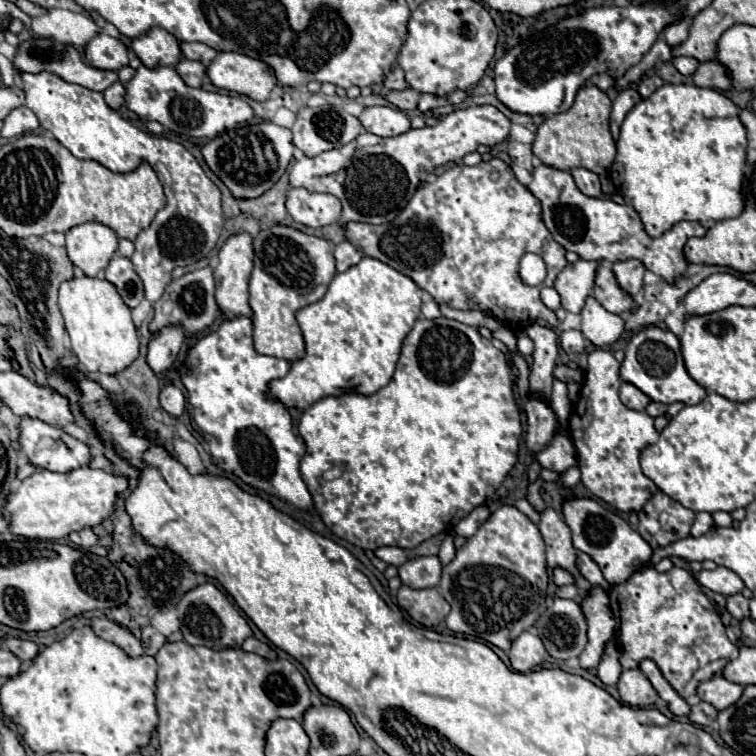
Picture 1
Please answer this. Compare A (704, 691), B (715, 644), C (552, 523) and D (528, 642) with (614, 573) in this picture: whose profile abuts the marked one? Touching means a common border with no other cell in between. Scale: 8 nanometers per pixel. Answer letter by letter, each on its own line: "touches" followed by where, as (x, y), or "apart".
A: apart
B: touches (628, 577)
C: touches (570, 532)
D: apart

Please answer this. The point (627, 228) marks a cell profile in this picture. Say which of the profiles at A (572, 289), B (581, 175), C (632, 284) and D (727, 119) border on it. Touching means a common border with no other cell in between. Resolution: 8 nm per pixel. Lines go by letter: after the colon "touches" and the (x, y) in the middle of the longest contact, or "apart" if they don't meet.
A: touches (589, 260)
B: touches (580, 189)
C: touches (631, 258)
D: touches (666, 231)

